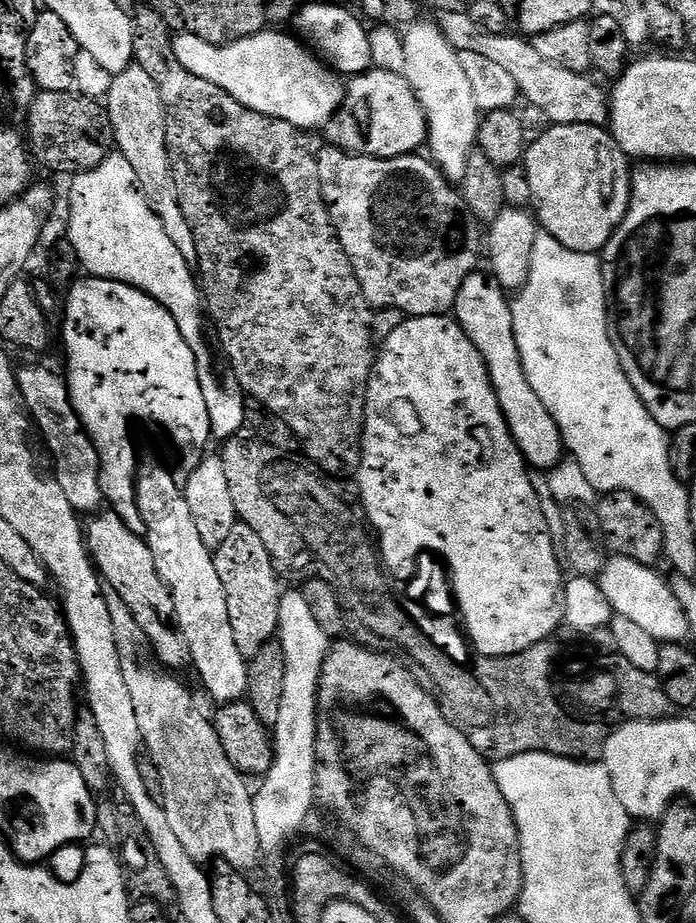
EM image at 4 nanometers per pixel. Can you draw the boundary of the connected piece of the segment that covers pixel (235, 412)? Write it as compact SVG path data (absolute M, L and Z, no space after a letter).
M110 154L97 168L73 175L71 180L72 189L68 192L66 239L74 246L80 259L81 269L92 278L117 280L123 284L134 286L145 292L150 298L157 300L162 306L166 306L166 310L170 310L174 322L178 322L178 330L182 330L182 338L186 338L190 350L194 350L196 355L198 382L202 386L202 398L206 398L206 414L210 414L213 437L220 442L228 440L245 427L245 397L235 383L229 382L223 388L219 378L216 377L215 370L212 369L212 356L208 353L207 346L204 345L206 316L202 311L202 288L194 275L193 265L188 264L182 258L178 246L174 246L174 242L170 242L170 237L166 235L166 230L162 227L158 214L154 214L154 210L150 210L146 198L140 193L138 174L134 174L134 169L130 166L130 162L126 162L126 158L122 158L119 154Z

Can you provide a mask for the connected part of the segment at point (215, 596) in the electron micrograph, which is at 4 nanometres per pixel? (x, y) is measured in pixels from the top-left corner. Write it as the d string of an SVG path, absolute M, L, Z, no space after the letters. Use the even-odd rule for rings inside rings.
M144 474L136 488L136 501L142 514L150 554L154 554L154 566L158 566L162 582L172 590L176 622L180 625L180 633L186 638L186 642L190 642L191 667L196 668L205 690L216 699L217 705L233 704L236 700L245 699L248 660L238 650L238 646L234 646L234 629L230 627L230 614L226 614L226 590L222 590L218 570L212 561L214 552L206 546L206 542L202 542L194 526L194 518L190 518L190 505L187 504L183 491L167 475L155 480Z

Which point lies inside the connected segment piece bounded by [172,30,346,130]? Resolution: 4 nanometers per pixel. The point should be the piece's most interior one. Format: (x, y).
(269, 72)

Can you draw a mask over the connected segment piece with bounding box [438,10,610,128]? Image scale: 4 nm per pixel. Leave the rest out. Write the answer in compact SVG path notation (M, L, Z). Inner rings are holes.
M467 10L460 12L444 12L438 17L442 34L454 46L458 53L482 54L490 62L498 62L509 71L510 76L516 80L520 96L528 99L542 115L548 119L549 125L554 124L593 124L599 128L605 127L610 120L610 96L604 92L591 79L591 75L566 70L566 66L557 66L542 58L538 50L534 50L531 39L515 34L490 34L474 18L470 18Z

